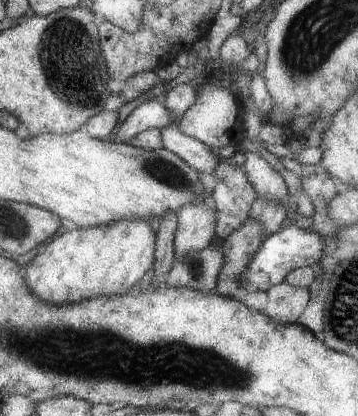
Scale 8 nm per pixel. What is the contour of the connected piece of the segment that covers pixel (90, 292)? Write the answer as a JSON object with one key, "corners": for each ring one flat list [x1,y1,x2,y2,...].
{"corners":[[117,220,108,226,76,228,50,237,27,263,23,280,46,304,73,304,96,296,121,296,150,269,155,235,144,220]]}

